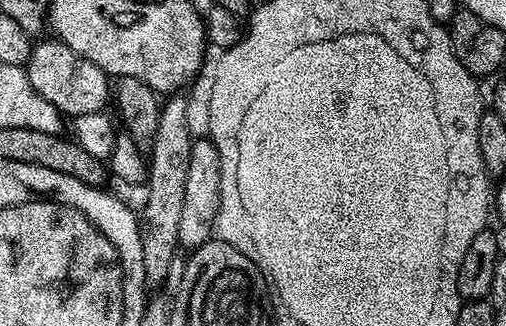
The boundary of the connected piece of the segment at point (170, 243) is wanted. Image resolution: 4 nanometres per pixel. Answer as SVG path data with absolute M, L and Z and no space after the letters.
M172 94L163 101L158 118L158 134L150 149L148 166L148 197L144 209L139 209L140 241L142 242L142 266L149 285L163 285L167 271L178 255L178 218L182 214L182 201L186 194L186 174L190 167L190 150L194 133L188 125L188 100L184 94Z

